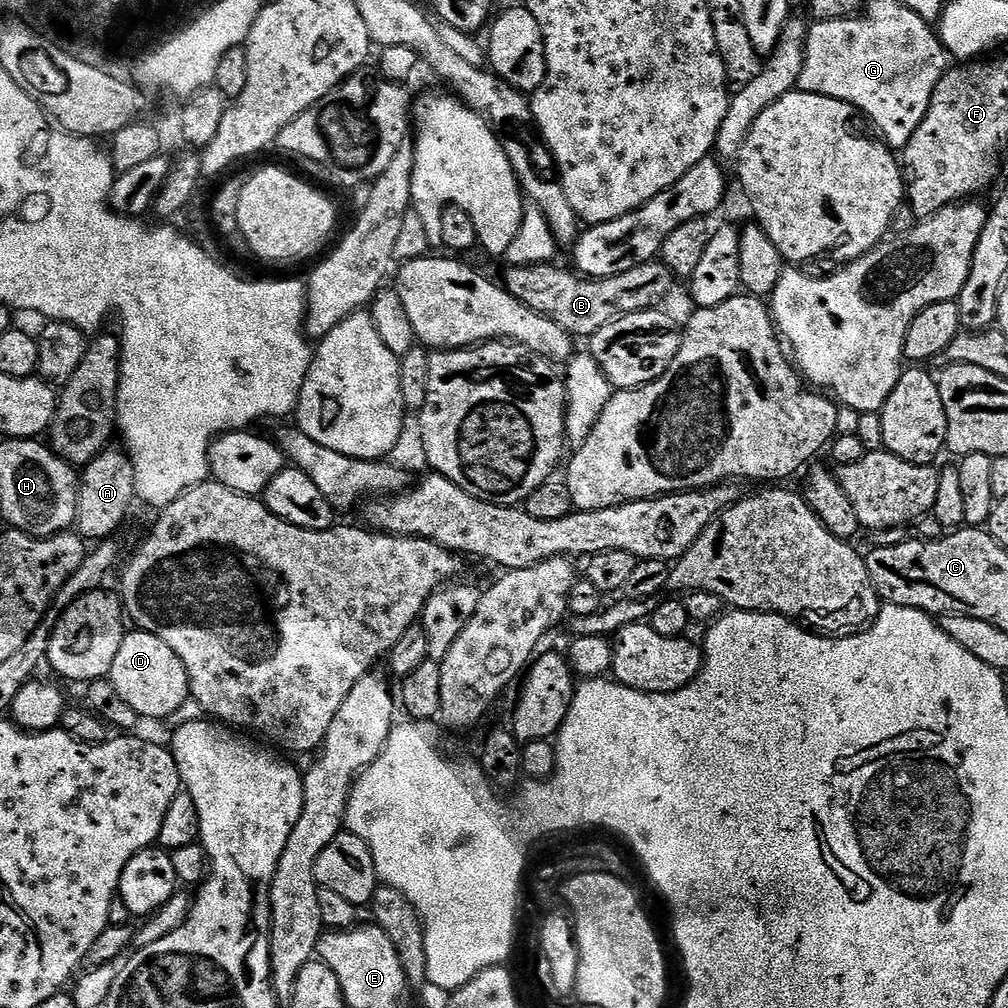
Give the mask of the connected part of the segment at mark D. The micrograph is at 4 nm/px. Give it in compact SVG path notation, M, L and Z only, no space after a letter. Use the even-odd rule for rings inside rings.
M132 630L125 635L114 657L110 679L118 695L145 721L164 720L190 700L188 675L182 658L178 658L162 638L149 632Z

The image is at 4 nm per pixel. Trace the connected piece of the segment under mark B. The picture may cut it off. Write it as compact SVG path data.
M663 262L639 264L622 274L593 280L581 276L571 267L559 268L559 263L518 264L509 267L502 279L502 287L520 304L530 306L538 315L550 318L562 326L573 338L590 338L602 326L619 316L655 309L668 296L674 277Z

